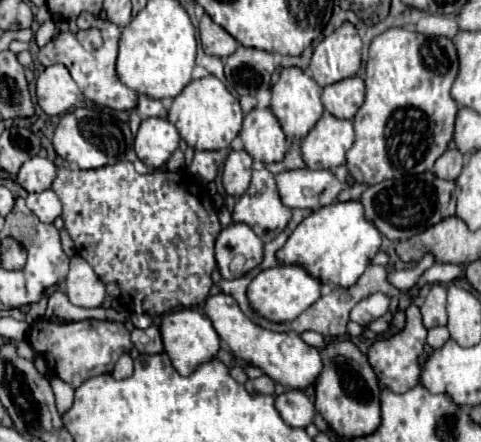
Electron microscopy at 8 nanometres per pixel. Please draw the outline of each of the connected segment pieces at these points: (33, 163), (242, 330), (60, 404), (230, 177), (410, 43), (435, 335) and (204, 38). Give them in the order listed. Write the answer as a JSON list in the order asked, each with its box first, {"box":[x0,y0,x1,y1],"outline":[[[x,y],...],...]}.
[{"box":[16,156,58,192],"outline":[[[34,156],[20,168],[20,172],[16,174],[16,180],[26,192],[42,192],[52,186],[56,178],[56,170],[58,166],[52,160]]]},{"box":[204,292,322,390],"outline":[[[222,292],[216,296],[210,296],[206,300],[204,314],[210,318],[214,330],[218,332],[222,342],[228,344],[230,352],[238,360],[260,368],[274,382],[278,382],[286,388],[296,388],[296,390],[304,390],[316,382],[316,378],[322,370],[320,352],[316,348],[308,346],[298,334],[294,334],[294,332],[270,332],[270,330],[256,326],[254,322],[250,322],[242,314],[236,300],[228,294],[222,294]]]},{"box":[50,378,74,414],"outline":[[[52,378],[50,384],[52,384],[54,396],[56,396],[56,408],[58,408],[60,414],[64,414],[72,406],[72,402],[74,402],[74,388],[64,384],[60,378]]]},{"box":[222,150,252,198],"outline":[[[232,150],[222,172],[222,184],[226,192],[234,198],[240,198],[248,190],[250,178],[252,178],[252,156],[246,150],[240,152]]]},{"box":[346,28,458,184],"outline":[[[390,28],[376,36],[370,44],[370,60],[366,64],[366,102],[354,116],[356,140],[346,154],[346,166],[354,182],[376,184],[408,174],[422,174],[446,152],[452,134],[458,104],[450,96],[450,88],[458,74],[458,56],[452,40],[428,38],[414,30]]]},{"box":[428,328,450,348],"outline":[[[430,328],[428,330],[428,346],[432,348],[442,348],[450,340],[448,328]]]},{"box":[198,14,238,58],"outline":[[[208,14],[202,16],[198,30],[200,30],[202,48],[204,48],[204,52],[210,54],[210,56],[226,58],[226,56],[230,56],[230,54],[238,48],[238,42],[236,42],[222,26],[214,24]]]}]

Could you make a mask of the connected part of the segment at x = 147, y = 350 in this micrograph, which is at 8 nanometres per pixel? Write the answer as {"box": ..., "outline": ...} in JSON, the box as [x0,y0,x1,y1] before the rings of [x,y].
{"box":[132,326,164,354],"outline":[[[148,326],[146,330],[132,330],[132,344],[138,348],[140,354],[158,354],[164,350],[162,346],[162,336],[158,326]]]}

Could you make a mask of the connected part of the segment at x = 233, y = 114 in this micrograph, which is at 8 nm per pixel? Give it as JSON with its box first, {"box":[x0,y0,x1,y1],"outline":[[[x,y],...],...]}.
{"box":[168,76,242,150],"outline":[[[204,76],[192,80],[172,102],[168,110],[168,120],[178,128],[180,138],[188,142],[194,150],[222,150],[238,136],[242,126],[242,108],[238,98],[234,98],[228,88],[216,76]]]}

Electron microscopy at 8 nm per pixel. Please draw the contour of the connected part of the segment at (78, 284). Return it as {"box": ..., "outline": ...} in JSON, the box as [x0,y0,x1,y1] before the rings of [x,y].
{"box":[64,256,106,308],"outline":[[[74,256],[70,260],[70,272],[64,290],[70,302],[82,308],[98,308],[102,306],[106,296],[104,284],[100,282],[92,266],[88,266],[88,262],[84,262],[84,258],[80,256]]]}

